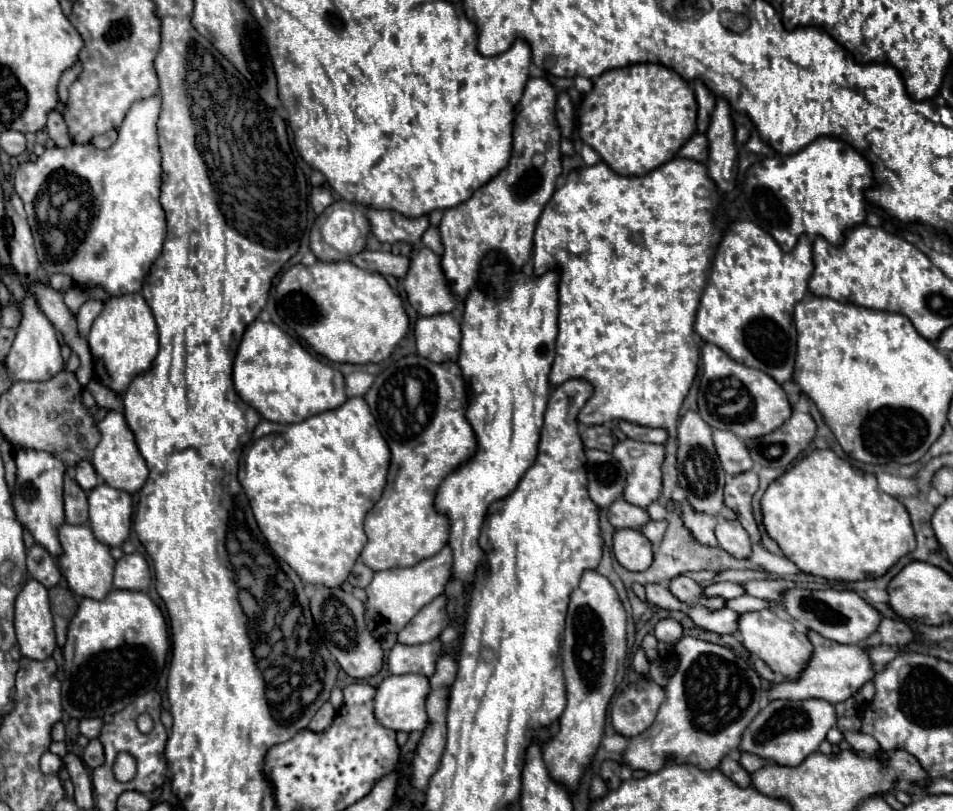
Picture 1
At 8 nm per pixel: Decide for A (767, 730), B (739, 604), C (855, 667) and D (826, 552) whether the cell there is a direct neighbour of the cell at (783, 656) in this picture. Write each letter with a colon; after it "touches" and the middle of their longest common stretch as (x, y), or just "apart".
A: apart
B: touches (757, 610)
C: touches (806, 661)
D: apart

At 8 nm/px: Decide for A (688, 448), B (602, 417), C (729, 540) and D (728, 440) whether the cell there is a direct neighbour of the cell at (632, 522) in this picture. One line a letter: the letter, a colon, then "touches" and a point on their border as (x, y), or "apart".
A: apart
B: apart
C: apart
D: apart

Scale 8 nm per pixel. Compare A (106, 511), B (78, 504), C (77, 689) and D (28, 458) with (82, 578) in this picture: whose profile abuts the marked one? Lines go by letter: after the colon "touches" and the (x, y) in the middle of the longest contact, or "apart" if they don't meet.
A: touches (95, 537)
B: touches (75, 524)
C: touches (95, 598)
D: touches (58, 540)

